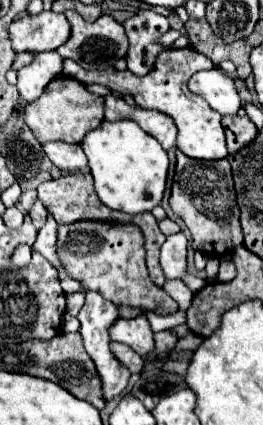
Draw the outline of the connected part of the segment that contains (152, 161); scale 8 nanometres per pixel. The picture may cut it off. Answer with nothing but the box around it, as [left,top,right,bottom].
[81,120,169,214]

